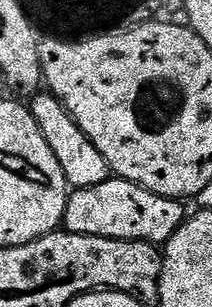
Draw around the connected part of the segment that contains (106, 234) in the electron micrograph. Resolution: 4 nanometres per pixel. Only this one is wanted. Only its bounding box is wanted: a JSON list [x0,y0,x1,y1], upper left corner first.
[63,177,186,245]

